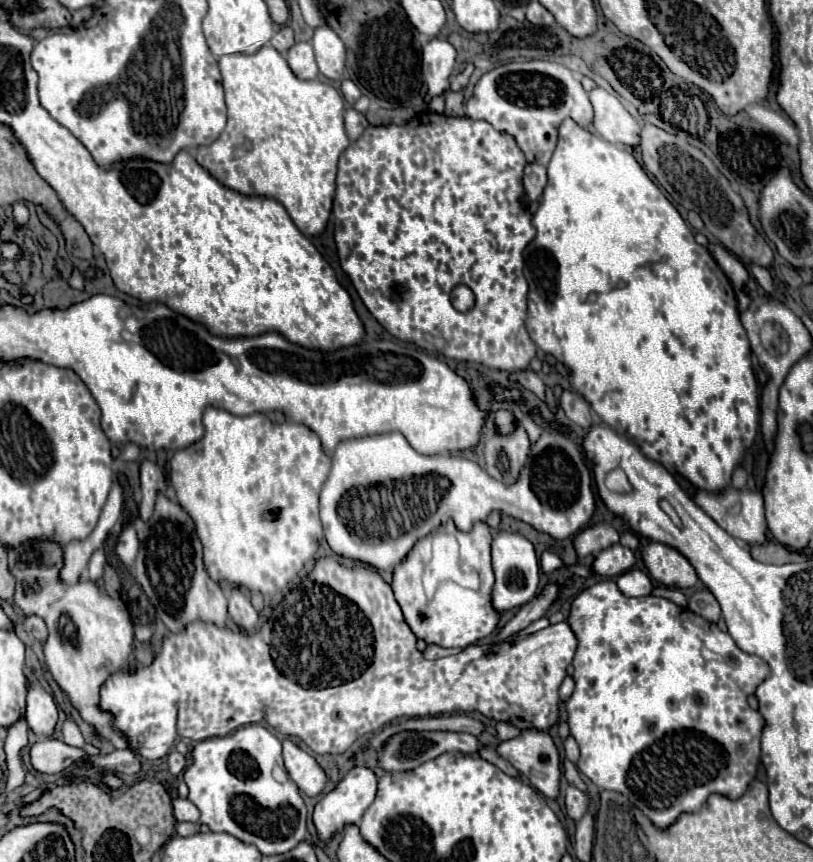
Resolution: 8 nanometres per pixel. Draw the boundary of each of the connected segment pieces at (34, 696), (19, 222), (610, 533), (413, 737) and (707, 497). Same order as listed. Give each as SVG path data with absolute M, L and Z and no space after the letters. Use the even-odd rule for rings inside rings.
M29 678L27 682L25 720L29 728L41 738L51 736L57 724L57 706L53 702L53 696L45 692L45 688L41 688L35 678Z
M17 202L17 204L13 206L13 222L15 222L17 228L25 228L27 222L29 222L29 217L29 209L23 202Z
M593 524L593 526L583 528L575 536L573 546L575 546L577 556L585 558L585 556L597 554L597 552L601 552L617 542L619 542L619 534L615 528L611 528L609 524Z
M403 730L393 734L385 744L383 750L379 754L379 768L383 768L385 772L403 772L403 770L413 770L415 766L429 762L445 752L463 752L463 754L477 754L479 752L479 740L473 734L465 734L465 732L415 732L415 730Z
M727 488L727 492L719 492L719 496L711 496L709 492L697 492L695 502L733 538L739 538L749 544L765 544L767 524L763 516L763 496L759 492L735 488Z

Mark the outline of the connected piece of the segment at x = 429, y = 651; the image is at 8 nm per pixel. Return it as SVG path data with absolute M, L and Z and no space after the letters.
M427 644L423 654L425 654L427 660L435 660L435 658L443 658L443 656L449 656L449 654L455 654L455 652L459 652L459 650L455 650L455 648L441 648L437 644Z

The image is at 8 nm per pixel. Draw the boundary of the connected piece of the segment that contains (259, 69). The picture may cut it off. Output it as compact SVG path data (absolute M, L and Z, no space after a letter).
M263 46L253 56L221 56L219 68L227 100L227 126L211 146L197 148L195 160L225 188L245 196L269 196L281 202L295 226L305 236L323 234L335 194L337 160L339 154L349 146L343 126L345 104L341 94L325 82L299 80L287 66L287 60L273 46Z

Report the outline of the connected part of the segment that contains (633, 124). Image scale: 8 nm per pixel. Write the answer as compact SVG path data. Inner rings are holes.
M595 88L589 92L591 104L595 108L593 126L601 138L611 144L637 146L641 126L639 122L623 108L623 104L603 88Z

